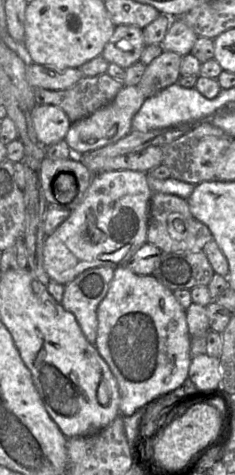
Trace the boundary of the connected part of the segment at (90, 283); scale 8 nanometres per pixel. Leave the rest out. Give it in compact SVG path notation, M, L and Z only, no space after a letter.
M111 267L87 269L64 288L61 305L75 316L86 339L93 345L98 329L97 308L109 290L114 271Z

